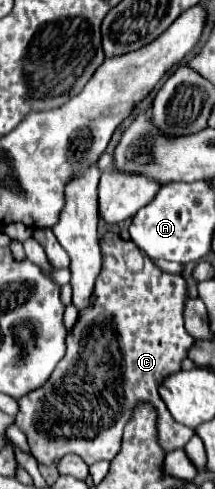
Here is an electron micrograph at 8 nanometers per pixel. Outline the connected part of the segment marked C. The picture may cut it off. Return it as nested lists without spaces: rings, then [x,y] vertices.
[[[112,231],[102,235],[100,249],[104,263],[94,287],[92,303],[86,311],[80,313],[72,335],[66,337],[68,349],[62,363],[58,363],[54,375],[46,385],[42,385],[38,391],[32,391],[30,395],[24,395],[18,401],[20,413],[16,415],[16,425],[28,437],[28,445],[36,461],[44,465],[50,465],[52,461],[58,461],[62,455],[72,451],[78,453],[88,465],[100,459],[112,461],[120,451],[122,427],[128,423],[130,413],[138,401],[154,403],[154,407],[158,409],[158,437],[166,451],[184,447],[194,435],[194,431],[190,431],[186,425],[174,421],[158,393],[158,387],[164,383],[164,379],[182,369],[182,361],[188,357],[190,349],[196,343],[196,339],[184,329],[182,313],[188,301],[186,279],[182,275],[164,273],[150,261],[146,253],[138,249],[136,243],[122,239]]]

